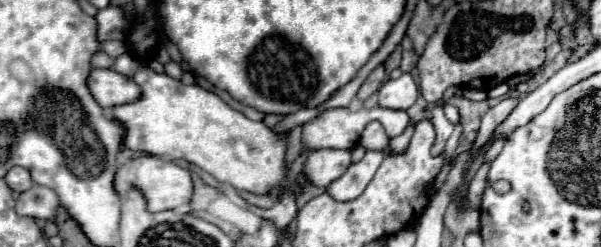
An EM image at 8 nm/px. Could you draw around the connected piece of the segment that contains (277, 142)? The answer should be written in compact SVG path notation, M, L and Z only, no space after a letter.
M140 67L134 77L136 85L140 87L142 95L134 103L116 105L110 109L112 117L124 125L124 147L132 151L142 151L148 155L158 155L170 161L184 159L198 169L210 173L214 179L230 183L240 191L250 191L256 195L264 195L270 187L278 185L284 173L284 153L288 137L280 137L274 129L262 125L262 121L252 121L244 117L240 111L232 109L226 101L222 101L216 93L202 89L200 85L184 85L168 75L160 75L150 67Z

